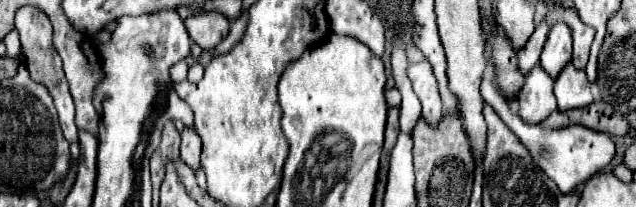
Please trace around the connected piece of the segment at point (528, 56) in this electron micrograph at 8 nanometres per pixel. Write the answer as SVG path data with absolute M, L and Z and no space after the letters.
M540 23L540 25L534 29L534 35L528 39L528 43L518 51L518 67L520 67L520 71L524 71L526 75L528 75L528 71L532 71L532 67L538 65L542 47L544 47L546 37L548 37L548 31L550 31L550 27L548 27L546 23Z

